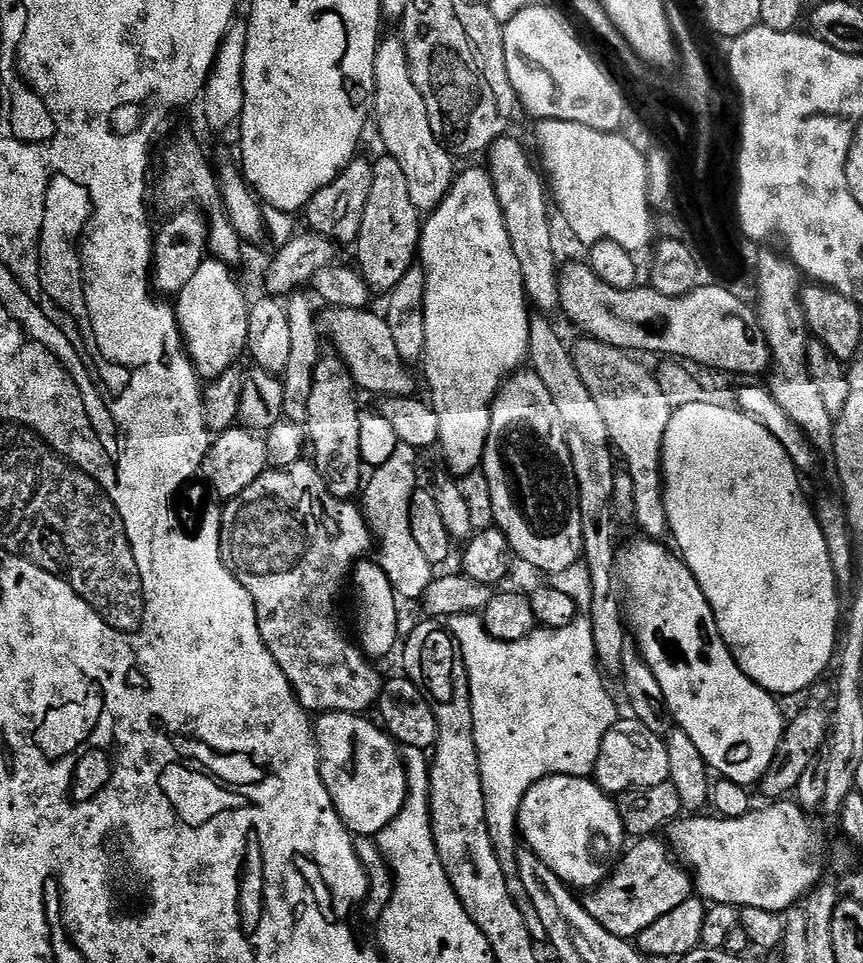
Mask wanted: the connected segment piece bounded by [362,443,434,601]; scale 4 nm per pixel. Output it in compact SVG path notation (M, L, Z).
M399 443L390 460L375 469L367 477L362 488L364 519L368 521L368 527L372 530L378 548L380 544L379 559L385 565L392 564L390 580L395 585L395 595L401 601L419 601L434 579L434 565L419 548L414 534L411 533L411 498L418 487L416 456L418 456L417 449Z

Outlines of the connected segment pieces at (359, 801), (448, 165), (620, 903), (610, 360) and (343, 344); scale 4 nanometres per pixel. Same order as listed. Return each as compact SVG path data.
M326 712L315 717L314 733L320 751L320 776L326 790L332 795L332 805L336 808L336 813L349 832L357 837L376 838L403 810L404 803L408 800L408 776L404 773L403 762L400 761L401 749L397 741L379 723L371 724L368 718L367 715L355 712Z
M381 39L376 56L376 82L378 91L374 105L374 124L380 127L383 151L399 162L404 172L412 172L412 168L420 172L420 176L412 176L412 181L408 183L409 194L418 209L435 209L447 196L444 184L436 188L436 176L454 172L454 157L432 129L432 117L428 115L426 102L412 77L403 39Z
M637 839L633 843L636 845L633 848L631 845L621 855L616 867L609 872L608 879L602 881L595 890L589 891L585 895L588 897L583 897L583 908L610 934L631 941L640 936L646 926L654 926L658 918L670 914L670 910L678 910L682 902L693 899L694 881L691 875L678 863L669 845L661 840Z
M588 338L573 355L579 376L606 422L611 445L628 460L634 517L647 537L660 538L667 533L668 523L663 494L664 432L674 408L664 396L657 375L634 359L625 349L594 338Z
M332 308L323 316L322 322L335 346L333 348L361 391L382 394L385 397L413 397L416 391L416 380L411 367L401 358L394 341L393 331L387 319L371 309Z

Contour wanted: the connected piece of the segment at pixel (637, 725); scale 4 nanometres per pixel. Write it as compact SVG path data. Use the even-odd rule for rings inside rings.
M617 719L616 724L602 738L602 746L598 750L594 779L596 785L609 794L669 783L671 772L667 743L637 719L627 719Z

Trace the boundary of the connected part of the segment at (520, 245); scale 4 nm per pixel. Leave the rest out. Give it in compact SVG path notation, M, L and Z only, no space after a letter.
M502 136L492 143L487 162L499 204L503 208L511 244L522 270L524 289L529 301L546 311L556 311L561 307L560 261L556 256L554 234L548 212L550 200L546 198L548 188L543 175L532 166L525 148L514 138Z

